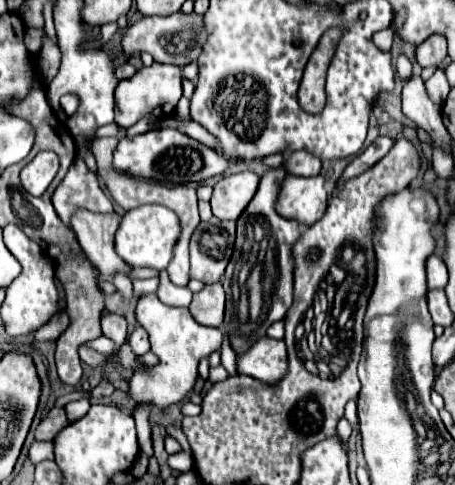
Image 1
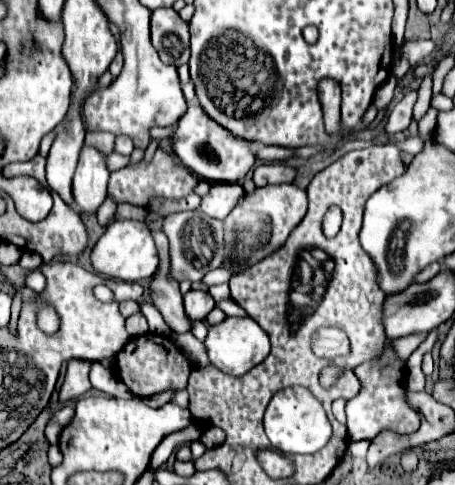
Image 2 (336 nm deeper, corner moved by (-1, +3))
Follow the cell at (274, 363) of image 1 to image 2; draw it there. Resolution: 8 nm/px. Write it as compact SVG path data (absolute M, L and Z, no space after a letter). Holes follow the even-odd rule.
M226 318L224 322L210 326L206 336L206 350L210 362L230 376L242 376L270 354L270 340L266 332L252 318Z

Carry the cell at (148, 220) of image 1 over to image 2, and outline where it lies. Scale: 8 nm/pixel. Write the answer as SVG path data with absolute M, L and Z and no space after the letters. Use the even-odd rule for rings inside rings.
M114 220L106 228L98 244L94 246L90 260L98 274L108 276L108 278L126 280L126 282L152 278L154 272L158 270L158 250L156 250L152 232L148 230L144 222L136 222L136 220Z

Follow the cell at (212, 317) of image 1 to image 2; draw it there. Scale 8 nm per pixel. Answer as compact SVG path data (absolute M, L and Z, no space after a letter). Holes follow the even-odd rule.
M194 288L188 294L184 294L184 310L190 320L206 320L214 306L214 298L204 288Z

